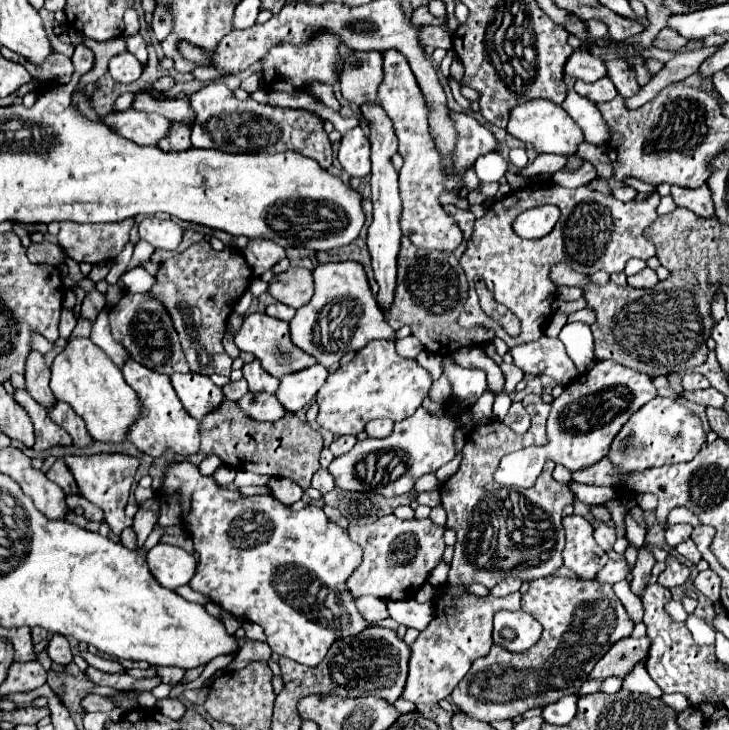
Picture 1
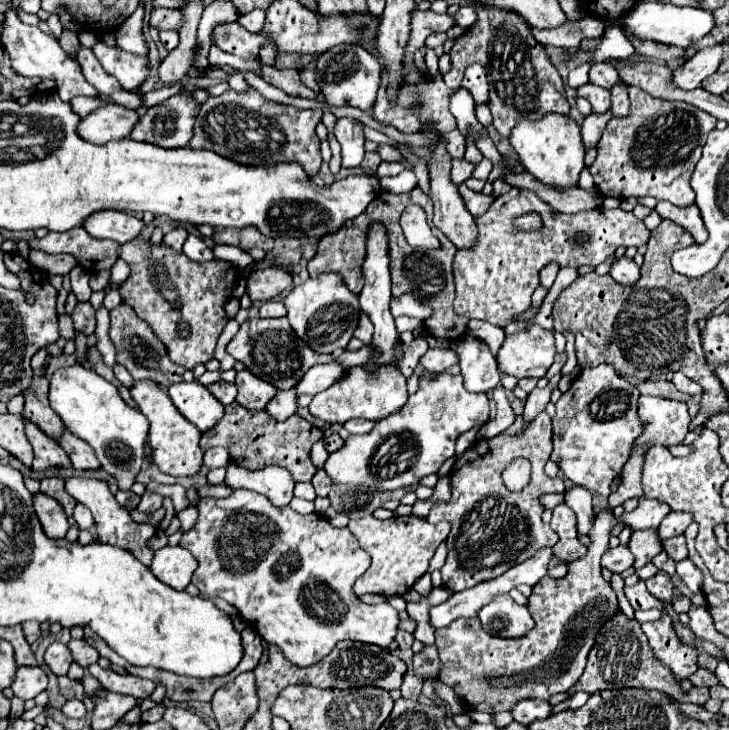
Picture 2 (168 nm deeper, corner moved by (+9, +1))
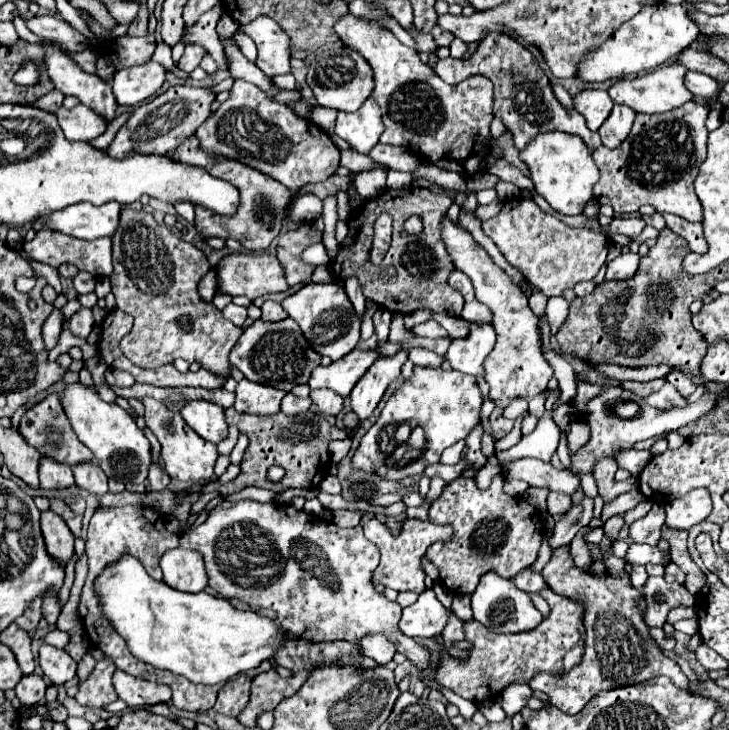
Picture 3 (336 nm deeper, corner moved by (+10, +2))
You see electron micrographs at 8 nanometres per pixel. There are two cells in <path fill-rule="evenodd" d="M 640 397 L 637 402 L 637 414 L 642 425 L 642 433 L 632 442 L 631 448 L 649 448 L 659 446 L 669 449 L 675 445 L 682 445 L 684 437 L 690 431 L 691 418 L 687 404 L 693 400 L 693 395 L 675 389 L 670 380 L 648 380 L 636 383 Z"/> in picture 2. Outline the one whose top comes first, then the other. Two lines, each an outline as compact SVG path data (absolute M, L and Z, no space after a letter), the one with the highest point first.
M666 379L639 382L636 383L636 386L642 395L662 397L663 399L676 400L686 404L693 400L693 395L678 391L678 389L675 389L675 385Z
M640 394L637 414L642 433L632 442L632 449L682 445L690 431L691 418L684 402Z

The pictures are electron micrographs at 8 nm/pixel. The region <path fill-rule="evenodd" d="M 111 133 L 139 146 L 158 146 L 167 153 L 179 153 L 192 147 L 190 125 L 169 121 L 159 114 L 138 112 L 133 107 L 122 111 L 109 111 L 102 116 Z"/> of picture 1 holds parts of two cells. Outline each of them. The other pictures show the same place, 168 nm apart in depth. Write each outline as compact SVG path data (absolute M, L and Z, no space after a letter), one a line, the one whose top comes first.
M133 107L122 111L109 111L102 116L111 133L117 134L139 146L158 146L170 133L171 123L159 114L138 112Z
M170 121L170 133L162 141L158 142L159 149L167 153L179 153L192 147L190 125L184 125L181 121Z

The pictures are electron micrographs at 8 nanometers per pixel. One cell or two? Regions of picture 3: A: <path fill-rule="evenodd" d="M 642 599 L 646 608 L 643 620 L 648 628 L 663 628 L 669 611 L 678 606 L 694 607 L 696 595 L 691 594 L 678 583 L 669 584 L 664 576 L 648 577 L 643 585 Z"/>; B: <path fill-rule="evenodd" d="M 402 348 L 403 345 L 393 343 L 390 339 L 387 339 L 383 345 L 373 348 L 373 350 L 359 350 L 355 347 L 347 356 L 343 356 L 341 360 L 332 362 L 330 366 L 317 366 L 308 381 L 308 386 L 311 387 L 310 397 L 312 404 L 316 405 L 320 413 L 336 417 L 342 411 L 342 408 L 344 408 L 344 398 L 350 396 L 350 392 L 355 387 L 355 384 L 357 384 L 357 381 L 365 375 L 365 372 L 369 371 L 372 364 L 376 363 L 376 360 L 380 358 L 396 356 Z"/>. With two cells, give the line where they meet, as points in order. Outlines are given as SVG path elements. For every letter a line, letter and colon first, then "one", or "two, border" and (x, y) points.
A: one
B: two, border (311, 390), (327, 387), (343, 398)

